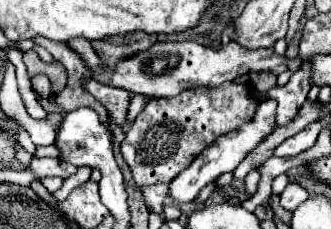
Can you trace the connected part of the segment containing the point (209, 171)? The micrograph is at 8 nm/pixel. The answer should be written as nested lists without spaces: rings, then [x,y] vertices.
[[[263,101],[259,103],[257,111],[255,111],[255,117],[245,123],[241,129],[237,131],[231,131],[223,137],[219,137],[217,141],[213,141],[207,149],[203,149],[203,153],[183,171],[179,173],[171,183],[169,183],[169,195],[173,197],[173,201],[179,205],[179,203],[189,203],[197,197],[197,193],[211,181],[215,181],[217,177],[221,177],[223,173],[229,173],[233,171],[239,161],[243,161],[243,157],[247,157],[247,153],[251,153],[251,149],[255,149],[255,145],[259,145],[259,141],[263,141],[263,137],[269,137],[269,133],[275,129],[275,109],[277,109],[277,101]]]

